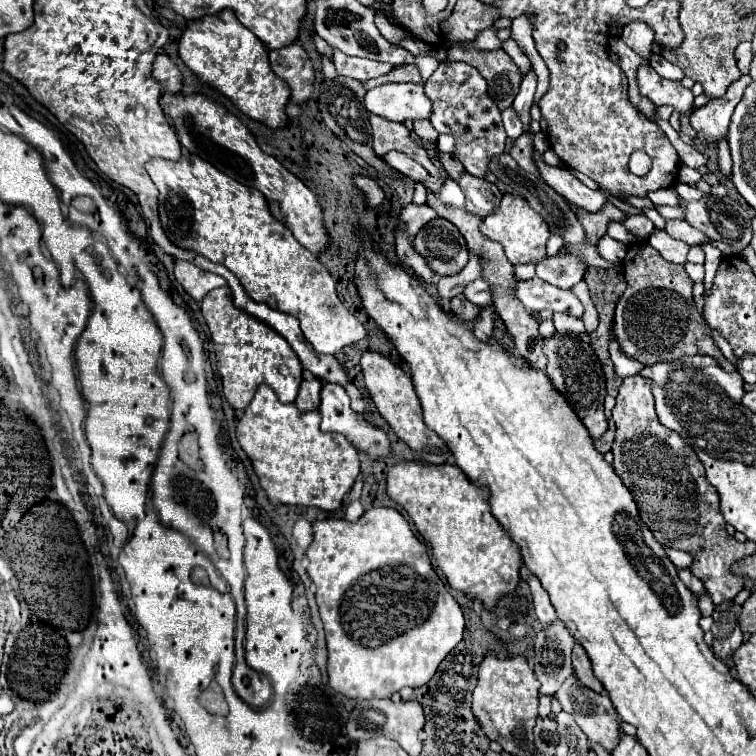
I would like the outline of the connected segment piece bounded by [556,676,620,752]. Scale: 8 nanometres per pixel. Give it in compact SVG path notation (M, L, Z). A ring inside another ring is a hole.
M574 676L562 684L556 696L562 704L562 710L574 716L588 742L600 744L608 752L616 748L620 742L620 722L608 696L588 690Z

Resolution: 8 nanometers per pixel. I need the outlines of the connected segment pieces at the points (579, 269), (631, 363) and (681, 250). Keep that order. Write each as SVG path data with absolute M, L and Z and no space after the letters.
M548 256L536 264L536 275L558 288L572 288L582 280L584 266L576 256Z
M618 342L610 344L610 360L614 362L614 372L616 372L618 378L626 378L626 376L638 374L644 368L638 360L634 360L630 356L624 356L624 352L620 350Z
M656 230L652 234L652 238L648 240L648 244L652 244L660 252L660 256L664 256L664 260L670 260L670 262L676 262L676 264L686 262L688 244L680 242L680 240L674 240L664 230Z

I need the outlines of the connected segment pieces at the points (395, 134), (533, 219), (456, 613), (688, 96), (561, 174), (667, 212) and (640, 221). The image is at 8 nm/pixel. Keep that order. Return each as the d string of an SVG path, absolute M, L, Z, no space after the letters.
M370 116L370 124L372 124L372 128L374 128L374 150L376 150L376 154L382 158L386 152L390 152L390 150L398 150L398 152L404 152L406 156L410 156L412 160L416 160L416 162L420 162L420 164L426 164L426 168L428 168L428 172L432 174L432 176L436 176L438 180L440 180L440 176L438 176L438 170L434 168L434 164L428 160L428 156L426 156L426 150L422 150L412 138L410 138L410 132L408 132L408 128L404 126L404 124L396 124L396 122L388 122L388 120L384 120L384 118L380 118L380 116Z
M504 194L500 200L500 206L496 212L486 216L480 224L480 230L486 238L500 242L504 248L506 258L512 264L526 264L526 262L540 262L546 256L546 240L550 236L548 226L542 222L540 214L534 212L524 198L514 196L514 194Z
M370 508L356 522L344 518L318 520L306 556L306 572L316 584L316 602L326 632L330 686L336 692L354 700L370 700L388 698L404 686L424 686L444 656L462 640L462 610L434 572L426 544L414 536L398 510Z
M648 66L638 68L638 86L640 86L640 94L650 98L658 106L670 104L680 114L688 114L694 108L692 90L684 88L680 82L660 78L654 72L654 68Z
M532 146L532 158L536 162L536 170L538 170L540 178L552 190L556 190L562 198L566 198L570 204L574 204L576 208L580 208L584 212L598 212L604 206L604 202L606 202L606 194L604 192L590 190L578 178L574 178L568 170L564 172L562 168L548 166L542 160L542 154L534 146Z
M656 206L656 210L661 214L661 216L666 220L679 219L684 220L685 214L683 209L679 206L670 207L670 206Z
M628 216L622 224L640 240L648 240L654 232L654 224L646 216Z

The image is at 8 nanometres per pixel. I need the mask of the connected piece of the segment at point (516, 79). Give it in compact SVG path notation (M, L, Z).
M454 46L448 50L448 60L460 60L474 66L488 82L488 92L492 94L492 100L500 112L512 106L516 90L520 90L522 74L502 48L494 52L478 52L472 48Z

